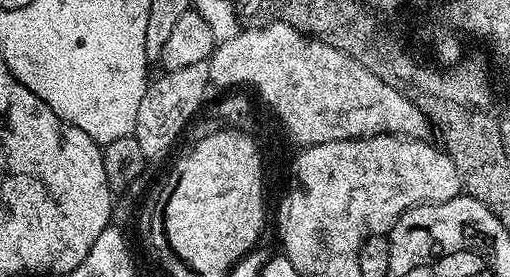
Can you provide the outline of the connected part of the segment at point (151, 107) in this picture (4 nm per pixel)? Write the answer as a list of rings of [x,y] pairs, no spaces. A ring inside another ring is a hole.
[[[208,63],[183,66],[183,70],[166,71],[165,76],[159,77],[158,80],[156,77],[150,83],[149,89],[143,94],[143,102],[139,102],[139,114],[135,114],[133,127],[133,136],[139,142],[146,161],[163,159],[165,151],[180,136],[182,138],[183,133],[190,127],[191,121],[197,116],[195,114],[205,100],[205,91],[210,91],[211,88],[209,70]]]

